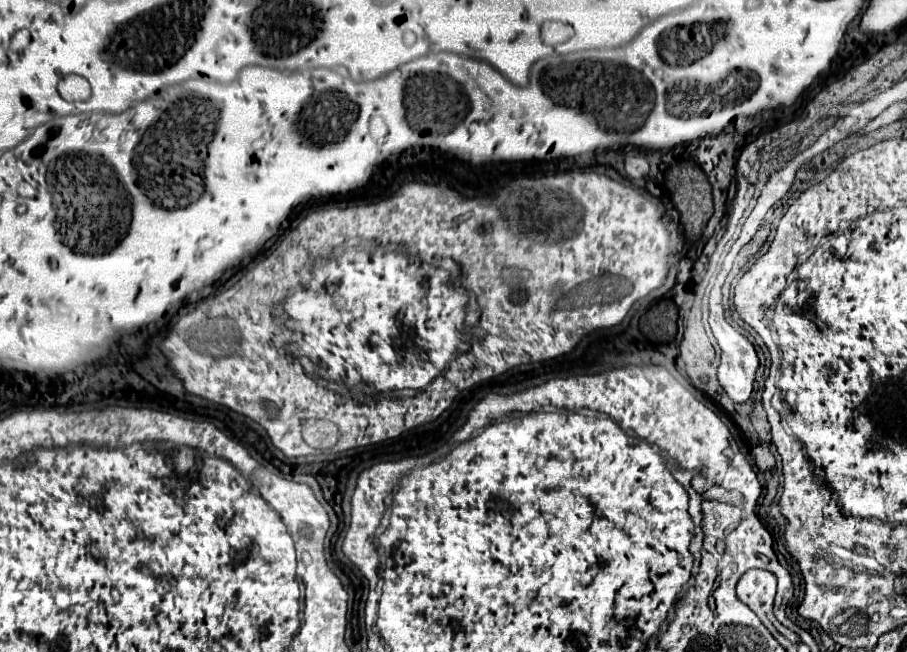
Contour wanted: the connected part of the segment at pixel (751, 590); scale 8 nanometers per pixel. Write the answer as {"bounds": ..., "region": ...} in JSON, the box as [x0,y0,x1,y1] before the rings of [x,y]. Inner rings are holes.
{"bounds":[736,569,776,629],"region":[[[750,569],[740,577],[736,591],[738,599],[744,601],[768,629],[772,629],[774,625],[770,623],[766,611],[776,595],[776,575],[764,569]]]}

